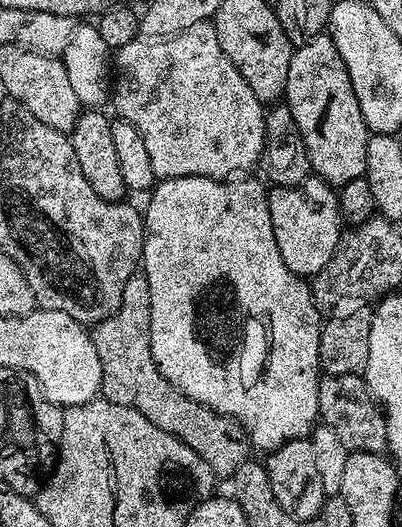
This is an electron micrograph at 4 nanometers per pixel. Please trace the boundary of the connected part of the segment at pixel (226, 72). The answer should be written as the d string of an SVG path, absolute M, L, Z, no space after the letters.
M209 21L196 24L179 34L173 34L170 38L147 38L139 36L134 38L124 48L116 52L118 58L118 71L116 69L112 74L112 107L121 121L132 124L136 132L144 139L144 144L148 148L148 156L152 159L152 172L155 179L163 178L187 178L196 176L197 178L216 178L219 180L229 179L231 176L242 176L259 165L262 149L264 148L264 124L266 123L266 110L263 103L259 102L256 92L248 88L248 80L236 72L236 64L224 56L224 48L220 48L220 40L216 40L216 32Z

